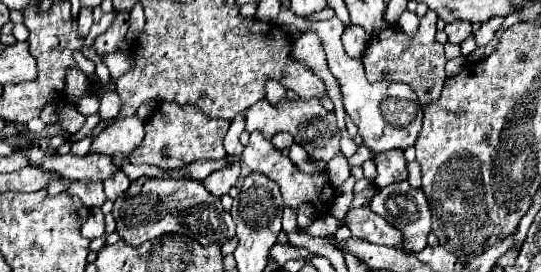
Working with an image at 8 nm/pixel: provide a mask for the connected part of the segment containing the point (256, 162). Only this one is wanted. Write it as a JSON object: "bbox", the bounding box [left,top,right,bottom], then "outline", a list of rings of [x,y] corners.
{"bbox":[243,131,335,213],"outline":[[[253,131],[251,133],[251,139],[243,151],[243,163],[249,167],[249,171],[255,171],[255,169],[261,169],[267,177],[271,177],[279,187],[281,187],[281,193],[283,193],[283,199],[285,199],[285,205],[297,209],[301,203],[305,201],[311,201],[319,213],[325,213],[329,209],[329,205],[333,205],[333,199],[335,199],[335,191],[333,187],[329,185],[329,179],[327,179],[327,173],[325,173],[325,161],[315,161],[311,159],[315,165],[317,165],[317,171],[313,175],[307,175],[303,173],[287,155],[283,155],[281,151],[277,151],[271,143],[271,139],[263,137],[263,133],[259,131]]]}

